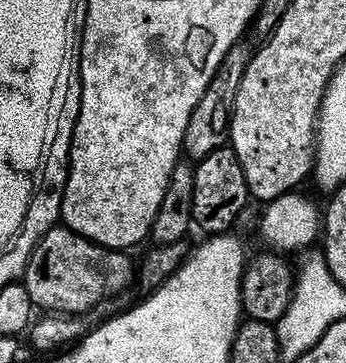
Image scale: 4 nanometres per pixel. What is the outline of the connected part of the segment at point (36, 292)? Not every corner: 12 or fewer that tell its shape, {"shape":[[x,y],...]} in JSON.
{"shape":[[55,226],[21,283],[35,309],[82,316],[135,279],[125,251]]}

